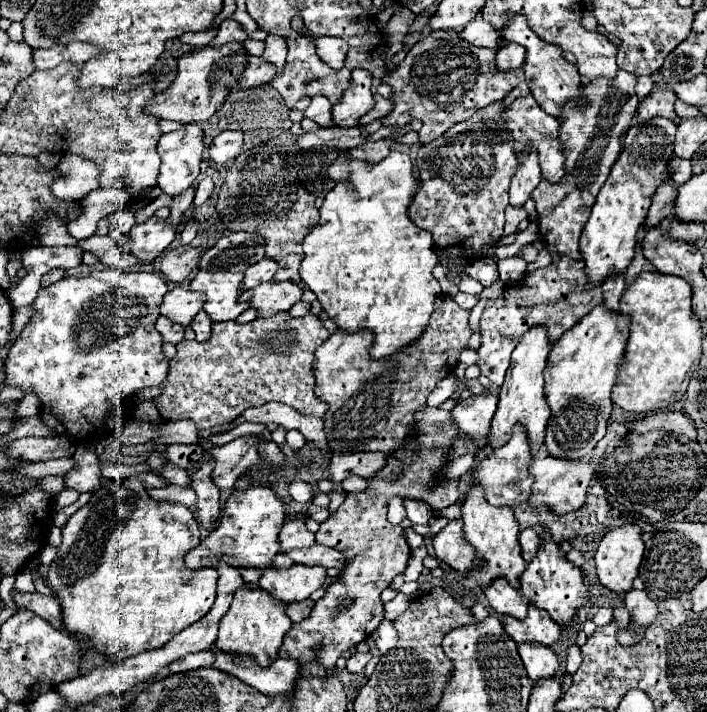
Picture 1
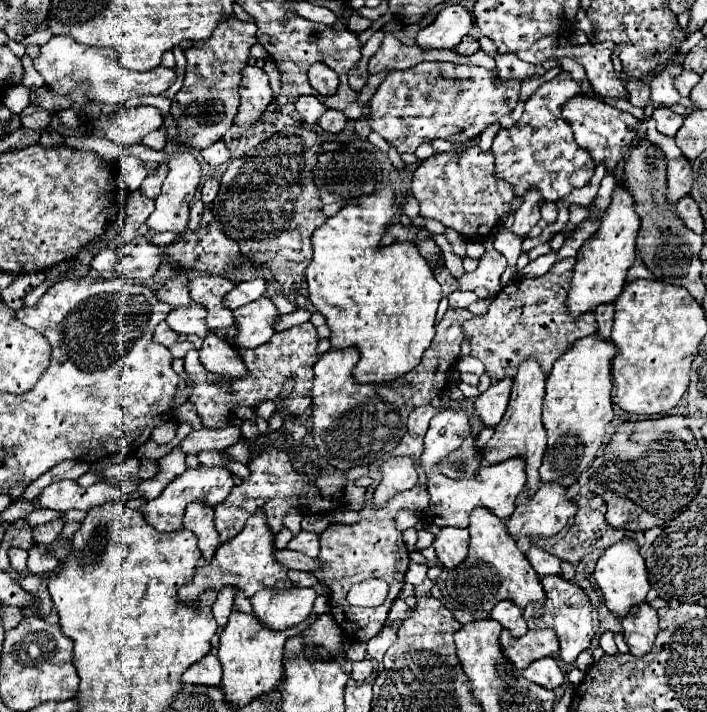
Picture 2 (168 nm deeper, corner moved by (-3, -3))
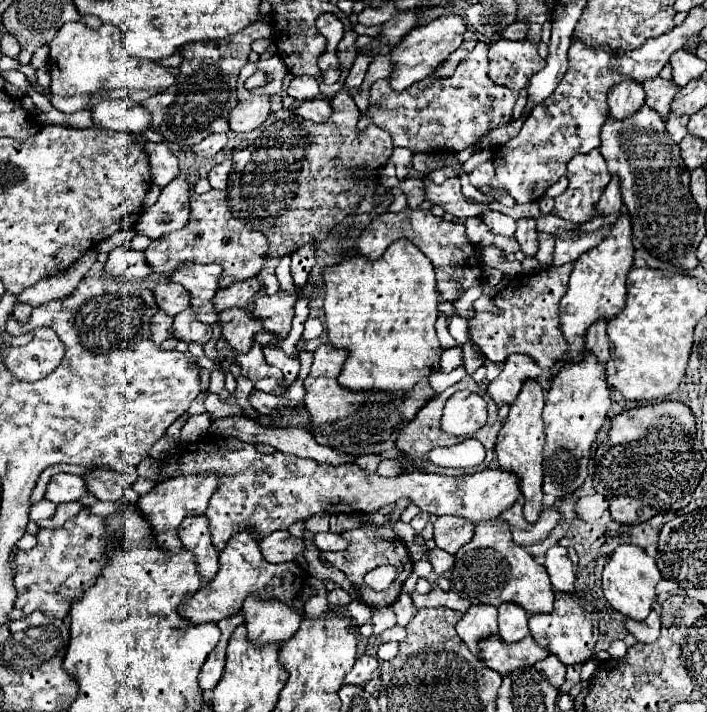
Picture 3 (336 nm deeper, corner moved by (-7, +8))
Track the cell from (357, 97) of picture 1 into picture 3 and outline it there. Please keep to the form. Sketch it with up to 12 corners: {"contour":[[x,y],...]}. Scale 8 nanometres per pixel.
{"contour":[[326,100],[302,102],[294,112],[312,122],[326,122],[332,106]]}

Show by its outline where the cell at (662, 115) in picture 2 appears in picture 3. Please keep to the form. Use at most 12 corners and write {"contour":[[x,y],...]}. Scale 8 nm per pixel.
{"contour":[[670,114],[666,130],[678,144],[686,134],[688,116]]}

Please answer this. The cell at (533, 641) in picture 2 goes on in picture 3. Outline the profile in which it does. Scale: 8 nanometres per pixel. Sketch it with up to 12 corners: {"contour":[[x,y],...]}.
{"contour":[[532,634],[506,644],[498,636],[482,642],[488,668],[510,674],[550,654]]}

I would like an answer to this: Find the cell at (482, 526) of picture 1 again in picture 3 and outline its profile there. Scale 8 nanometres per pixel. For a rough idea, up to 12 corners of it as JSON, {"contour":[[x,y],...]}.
{"contour":[[500,518],[476,524],[450,570],[464,598],[552,612],[544,566]]}

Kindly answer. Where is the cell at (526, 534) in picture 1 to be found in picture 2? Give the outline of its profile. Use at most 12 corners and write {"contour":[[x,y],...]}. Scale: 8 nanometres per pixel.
{"contour":[[530,545],[528,561],[540,577],[560,575],[560,559]]}

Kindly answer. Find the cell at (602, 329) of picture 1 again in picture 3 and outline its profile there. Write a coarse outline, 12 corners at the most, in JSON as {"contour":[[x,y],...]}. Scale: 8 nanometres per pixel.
{"contour":[[586,350],[544,392],[544,492],[586,480],[608,416],[606,364]]}

